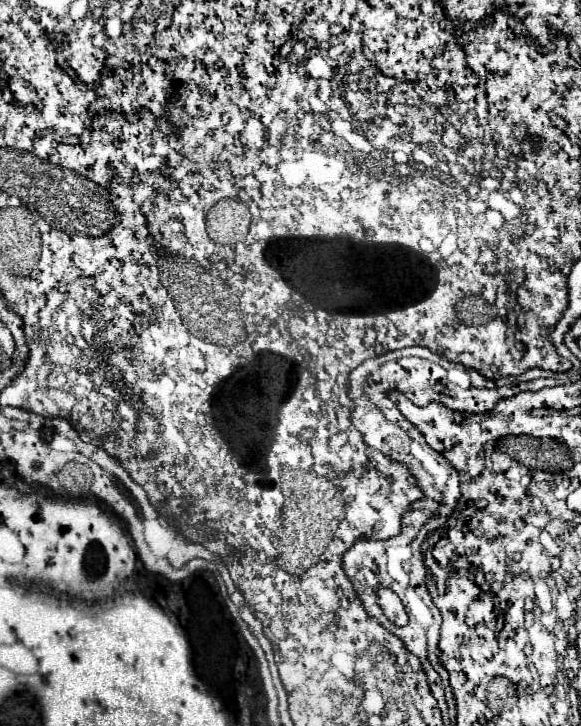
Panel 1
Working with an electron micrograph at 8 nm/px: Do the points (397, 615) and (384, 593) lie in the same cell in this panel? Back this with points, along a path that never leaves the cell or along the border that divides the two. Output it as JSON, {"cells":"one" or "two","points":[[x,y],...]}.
{"cells":"one","points":[[394,604]]}

